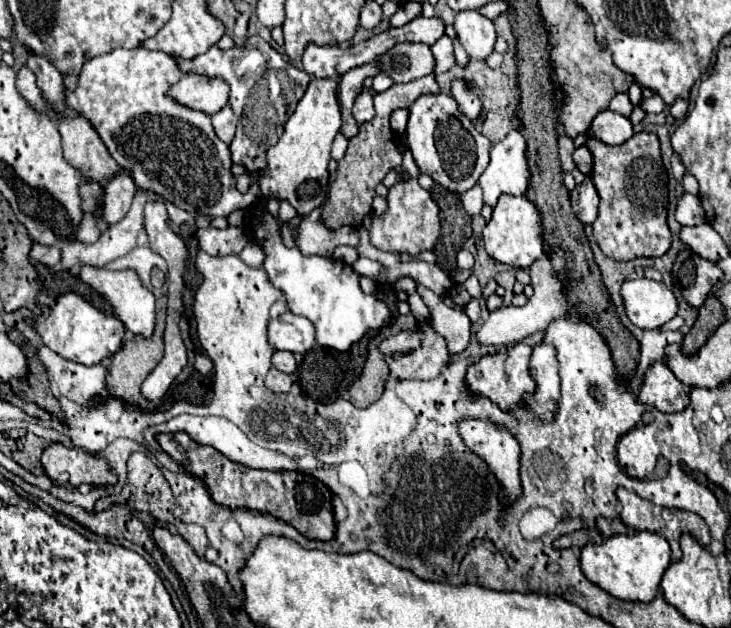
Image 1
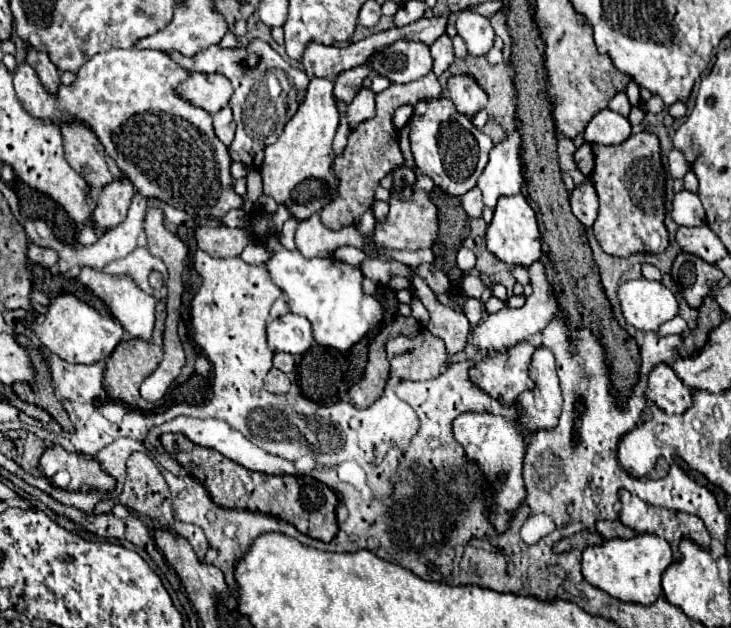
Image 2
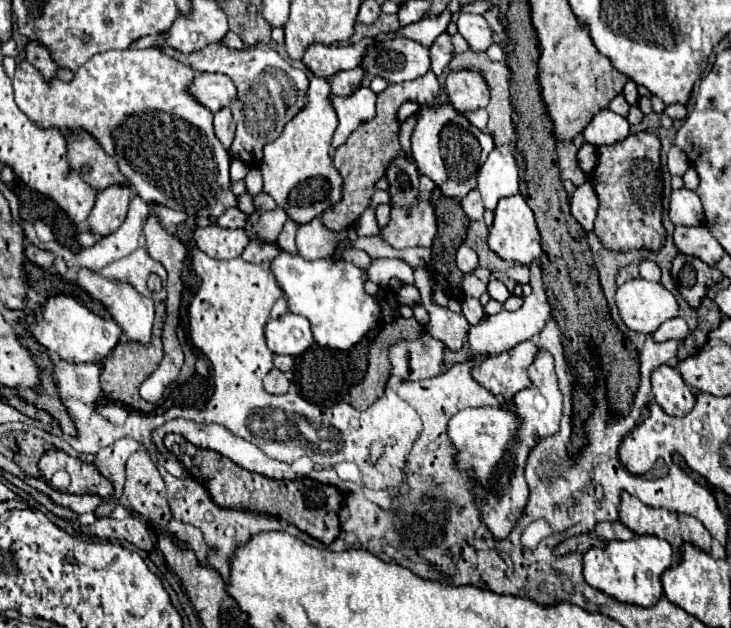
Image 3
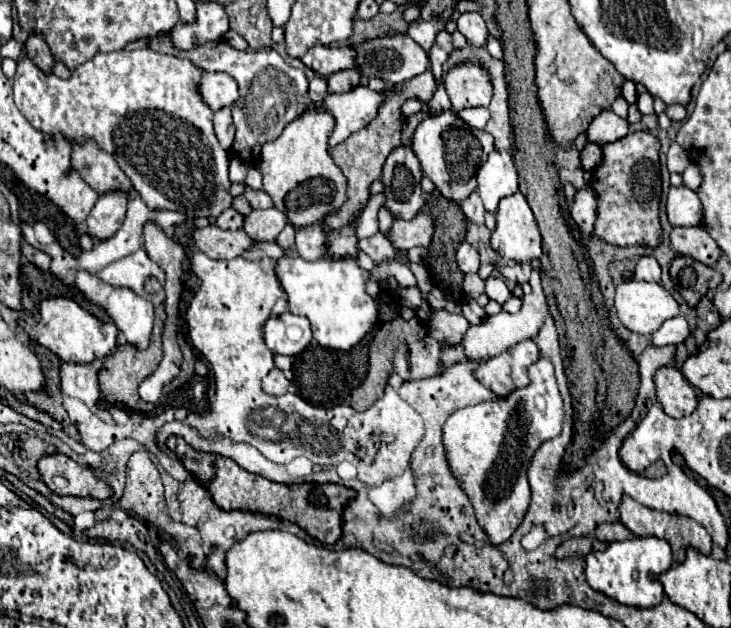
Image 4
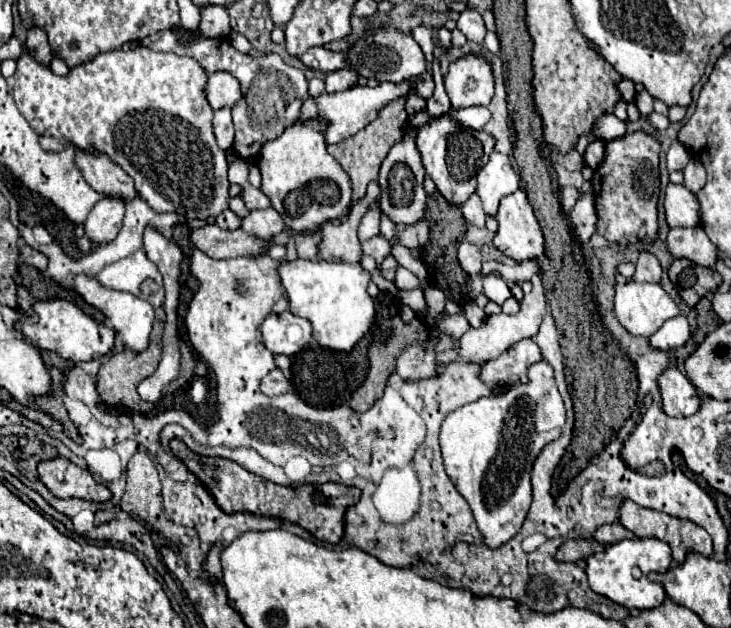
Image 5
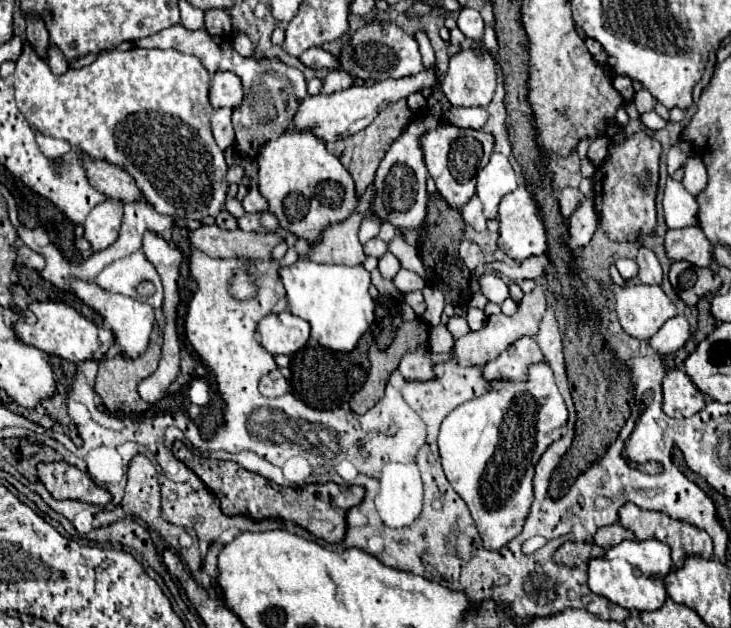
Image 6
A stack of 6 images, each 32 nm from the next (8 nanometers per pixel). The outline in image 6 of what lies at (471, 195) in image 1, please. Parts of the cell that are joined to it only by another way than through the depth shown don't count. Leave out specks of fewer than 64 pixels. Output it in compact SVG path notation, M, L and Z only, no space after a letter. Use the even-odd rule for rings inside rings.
M472 196L472 198L468 200L468 204L464 204L464 206L460 208L460 212L462 212L462 216L464 216L464 222L468 222L472 228L476 228L476 230L486 230L486 216L484 216L484 212L482 212L482 204L480 204L478 196Z

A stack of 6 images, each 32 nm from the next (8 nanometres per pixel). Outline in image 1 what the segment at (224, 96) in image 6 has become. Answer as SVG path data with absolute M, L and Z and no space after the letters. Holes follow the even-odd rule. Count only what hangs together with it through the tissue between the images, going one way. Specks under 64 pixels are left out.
M184 74L184 78L172 84L166 94L182 106L210 116L228 104L228 84L200 74Z

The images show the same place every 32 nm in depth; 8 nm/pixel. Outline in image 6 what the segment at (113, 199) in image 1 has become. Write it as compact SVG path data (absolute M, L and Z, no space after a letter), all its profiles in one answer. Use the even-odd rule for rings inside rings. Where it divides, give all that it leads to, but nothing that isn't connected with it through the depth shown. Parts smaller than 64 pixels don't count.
M114 200L100 202L98 206L92 208L84 222L86 238L92 244L92 252L98 252L100 248L108 248L112 240L116 240L118 230L122 222L122 204Z

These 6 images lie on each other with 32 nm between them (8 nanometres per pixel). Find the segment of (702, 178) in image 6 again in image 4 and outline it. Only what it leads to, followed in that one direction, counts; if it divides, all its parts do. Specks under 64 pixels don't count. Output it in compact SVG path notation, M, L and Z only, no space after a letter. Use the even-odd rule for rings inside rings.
M690 164L690 166L686 168L686 172L682 174L682 178L684 178L684 186L686 186L686 188L696 190L696 188L700 186L700 170L696 168L696 164Z

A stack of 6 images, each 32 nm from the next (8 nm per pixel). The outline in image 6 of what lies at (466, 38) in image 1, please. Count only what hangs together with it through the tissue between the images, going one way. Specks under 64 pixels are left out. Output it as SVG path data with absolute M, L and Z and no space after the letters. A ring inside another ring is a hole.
M462 8L460 16L458 16L458 28L462 30L462 34L474 42L482 40L484 36L484 22L478 10L472 8Z

